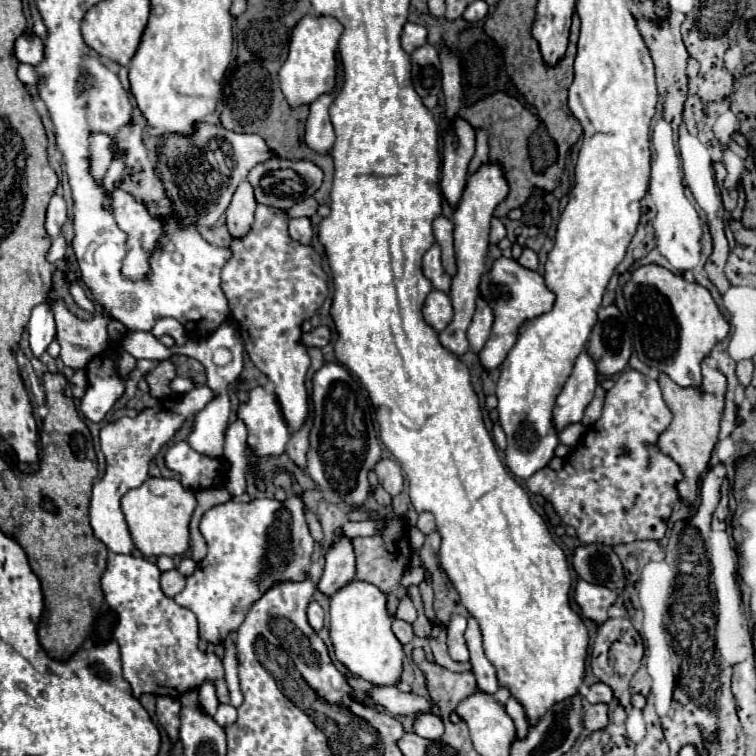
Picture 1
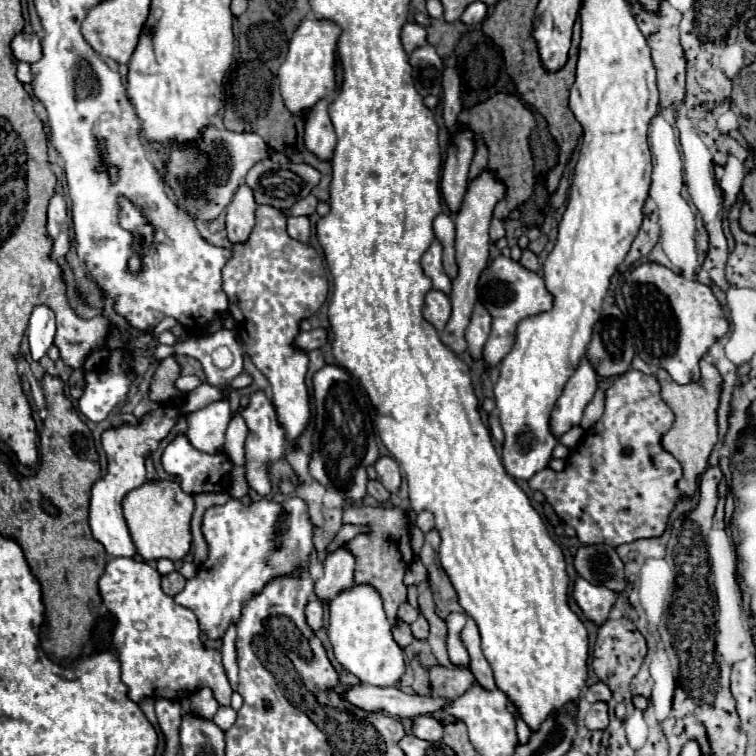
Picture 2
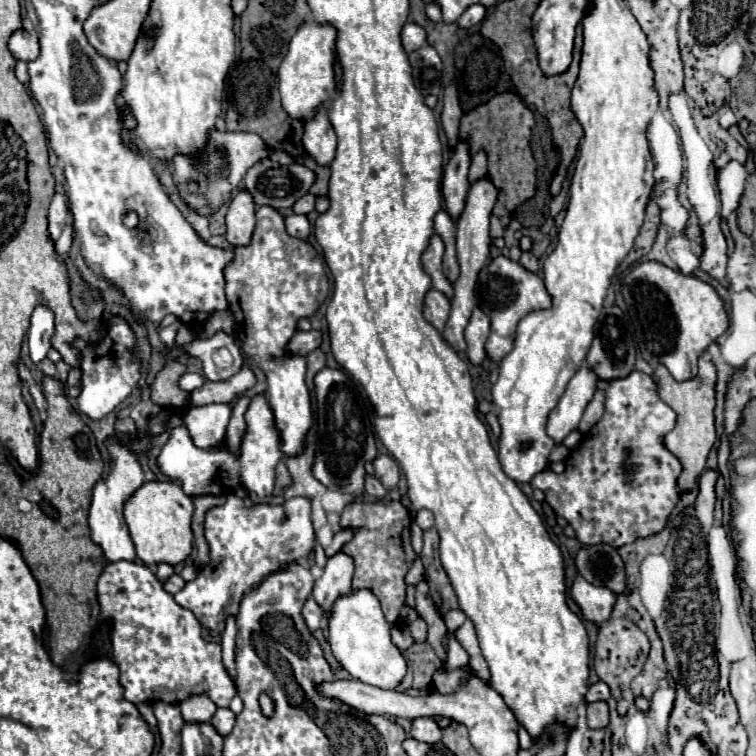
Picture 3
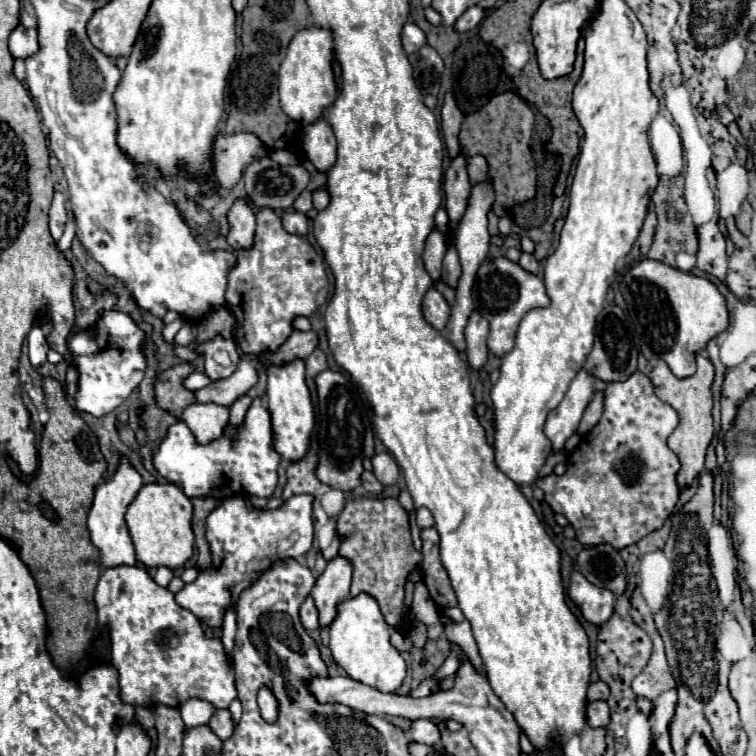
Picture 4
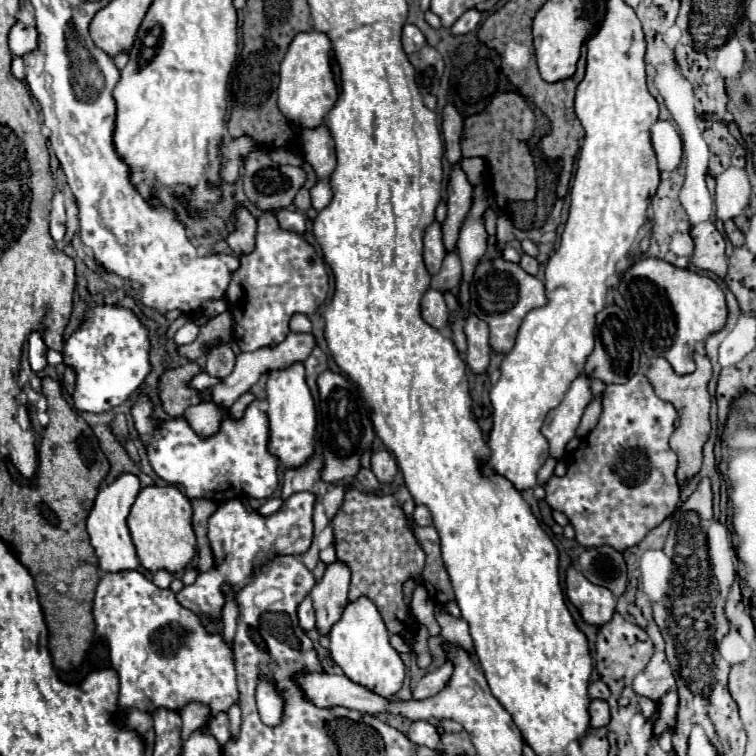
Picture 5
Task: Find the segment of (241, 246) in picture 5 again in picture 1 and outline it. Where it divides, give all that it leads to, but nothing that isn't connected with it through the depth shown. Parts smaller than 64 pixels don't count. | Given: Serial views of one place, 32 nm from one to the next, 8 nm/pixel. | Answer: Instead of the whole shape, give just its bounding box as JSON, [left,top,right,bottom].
[226,180,256,238]

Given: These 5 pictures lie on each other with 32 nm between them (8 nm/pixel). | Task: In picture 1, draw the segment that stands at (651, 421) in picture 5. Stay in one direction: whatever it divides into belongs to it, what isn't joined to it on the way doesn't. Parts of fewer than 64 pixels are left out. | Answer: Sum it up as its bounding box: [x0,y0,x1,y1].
[526,368,682,546]

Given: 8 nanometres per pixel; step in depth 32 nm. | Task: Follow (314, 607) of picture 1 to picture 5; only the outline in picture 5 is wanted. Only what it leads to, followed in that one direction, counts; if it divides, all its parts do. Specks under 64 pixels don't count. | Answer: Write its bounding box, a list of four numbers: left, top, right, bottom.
[298,596,316,630]

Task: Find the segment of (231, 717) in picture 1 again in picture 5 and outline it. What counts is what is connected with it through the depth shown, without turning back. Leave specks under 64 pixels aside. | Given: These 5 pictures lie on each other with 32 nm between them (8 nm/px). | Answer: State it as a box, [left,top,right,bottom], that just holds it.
[210,712,230,746]

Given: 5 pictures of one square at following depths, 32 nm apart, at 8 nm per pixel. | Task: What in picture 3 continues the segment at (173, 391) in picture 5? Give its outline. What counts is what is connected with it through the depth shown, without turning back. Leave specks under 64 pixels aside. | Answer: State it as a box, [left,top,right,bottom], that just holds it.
[152,358,190,410]

